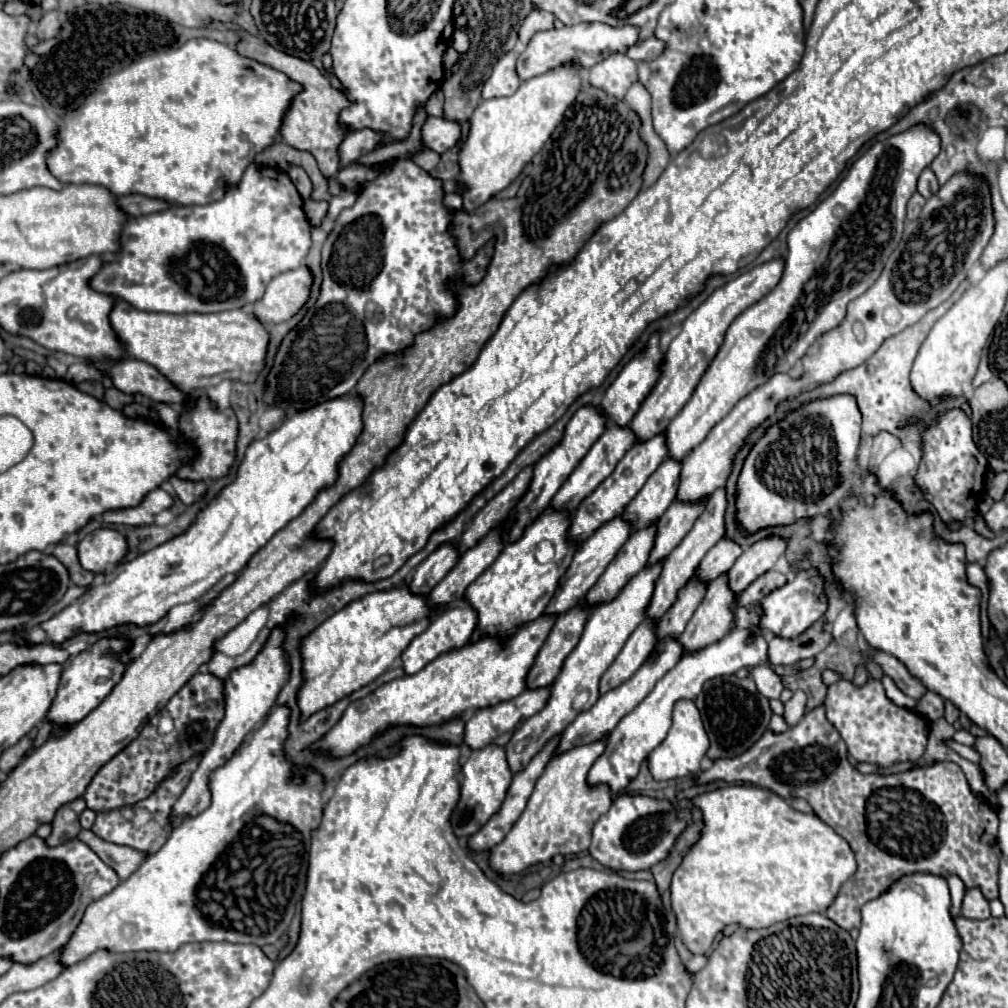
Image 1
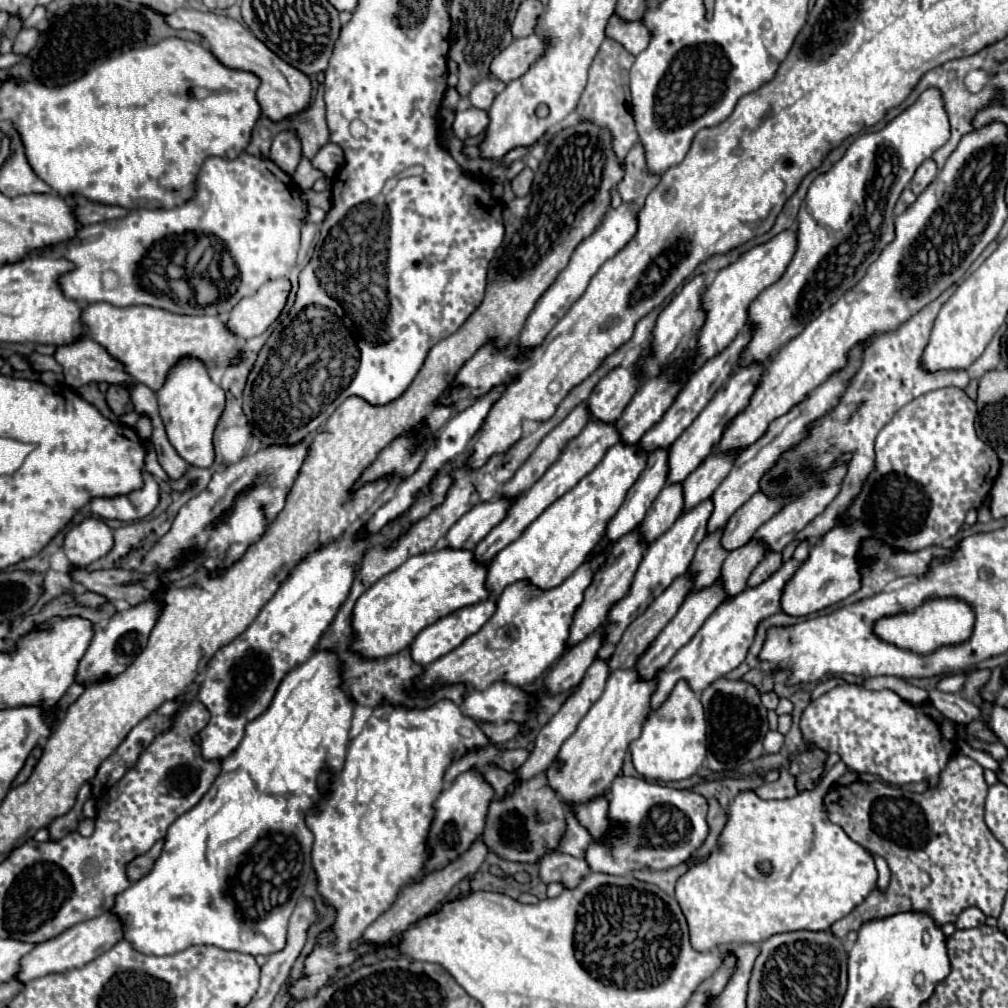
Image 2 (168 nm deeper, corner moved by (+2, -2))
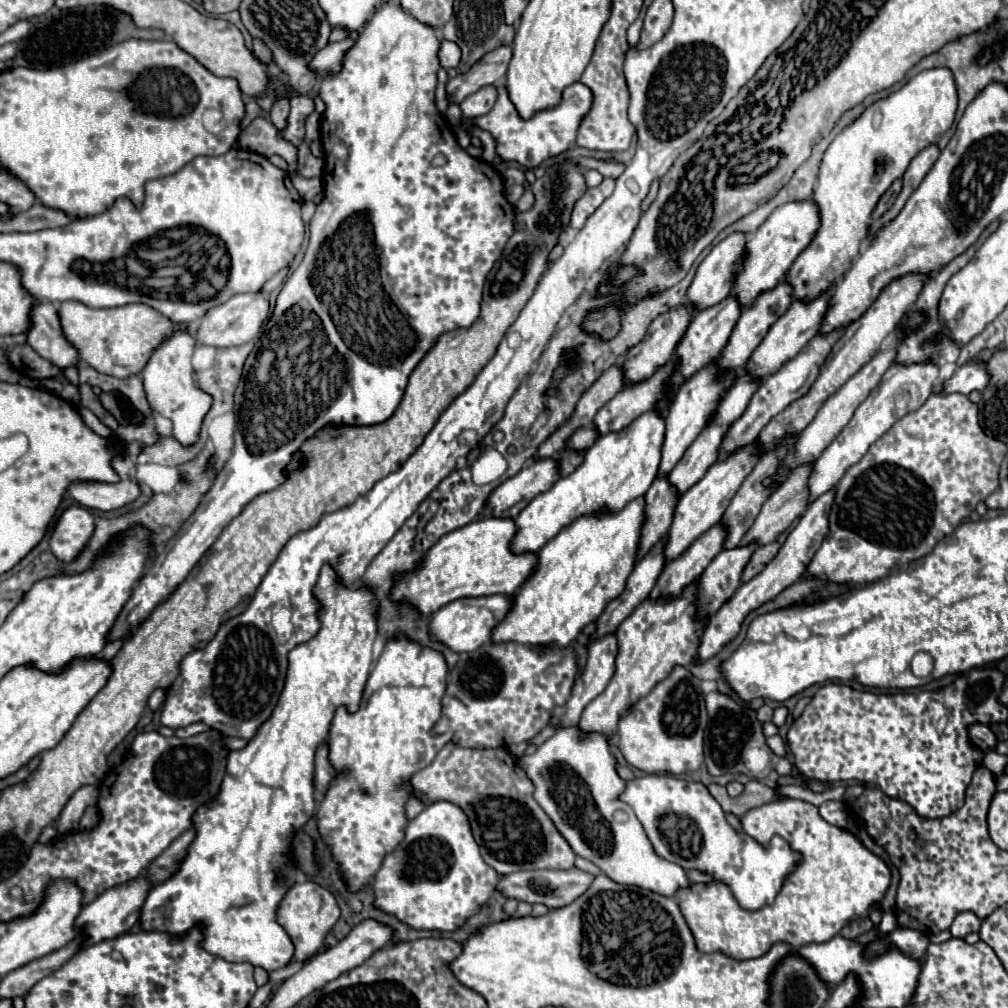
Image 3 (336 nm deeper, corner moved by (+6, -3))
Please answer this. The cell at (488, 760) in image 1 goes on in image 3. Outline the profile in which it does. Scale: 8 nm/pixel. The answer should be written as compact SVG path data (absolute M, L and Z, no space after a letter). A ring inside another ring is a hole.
M434 802L426 806L414 820L408 822L402 842L384 856L380 870L374 874L372 890L376 910L382 910L390 916L396 916L400 922L408 924L414 930L438 930L438 932L456 932L470 916L478 914L480 908L490 900L496 882L496 870L492 870L480 856L480 848L470 832L468 818L458 806L450 802Z

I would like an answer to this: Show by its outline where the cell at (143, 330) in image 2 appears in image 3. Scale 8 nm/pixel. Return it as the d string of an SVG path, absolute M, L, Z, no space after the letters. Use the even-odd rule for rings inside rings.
M62 302L60 310L60 326L64 338L70 346L78 352L78 358L90 364L94 370L116 376L128 378L128 374L138 374L148 362L148 354L160 344L160 338L172 330L172 326L184 330L184 326L170 322L158 310L148 304L126 304L118 308L88 308L82 302Z

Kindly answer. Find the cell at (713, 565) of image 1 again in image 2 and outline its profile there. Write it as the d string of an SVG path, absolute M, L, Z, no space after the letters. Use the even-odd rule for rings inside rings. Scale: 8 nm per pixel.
M762 493L752 495L726 523L720 545L726 551L744 547L754 537L756 529L764 525L768 519L772 519L778 511L780 511L778 501L772 501Z

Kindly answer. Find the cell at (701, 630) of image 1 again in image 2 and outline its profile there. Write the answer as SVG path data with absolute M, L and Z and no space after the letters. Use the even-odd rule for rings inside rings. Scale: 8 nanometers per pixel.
M750 541L748 545L728 553L720 571L720 585L726 593L726 599L734 599L746 589L746 581L756 565L764 559L764 553L766 549L756 541Z

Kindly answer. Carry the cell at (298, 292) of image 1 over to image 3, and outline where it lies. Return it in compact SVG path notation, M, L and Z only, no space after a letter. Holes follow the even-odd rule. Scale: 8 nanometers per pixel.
M256 292L256 294L236 294L230 300L226 300L220 306L210 308L200 324L198 330L194 334L196 344L206 344L206 346L214 346L214 348L230 348L230 346L240 346L244 342L250 342L256 332L260 332L262 322L268 316L268 300Z

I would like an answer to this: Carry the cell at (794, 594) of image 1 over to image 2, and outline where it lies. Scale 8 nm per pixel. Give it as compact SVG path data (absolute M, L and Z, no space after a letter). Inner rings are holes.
M938 389L924 397L912 399L904 405L892 421L876 437L876 469L868 477L862 493L846 513L844 521L826 533L822 545L812 545L808 559L794 571L780 595L780 611L792 617L806 617L820 609L826 609L860 589L858 573L858 545L864 537L874 535L894 547L906 551L918 551L930 545L940 545L958 535L964 525L964 517L970 509L978 509L988 495L994 477L998 475L1000 461L986 443L976 437L974 429L976 405L962 389Z

